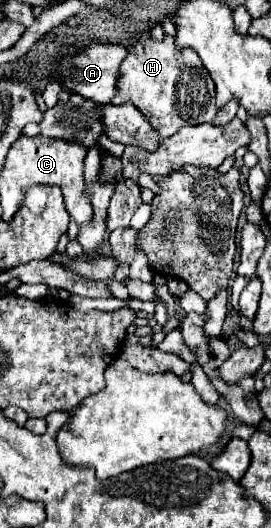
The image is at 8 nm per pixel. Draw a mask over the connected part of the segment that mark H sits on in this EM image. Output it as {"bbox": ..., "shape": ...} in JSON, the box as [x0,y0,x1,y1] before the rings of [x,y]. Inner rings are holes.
{"bbox":[112,35,218,138],"shape":[[[166,35],[162,41],[146,39],[128,49],[128,57],[120,67],[118,95],[112,99],[112,103],[134,103],[144,111],[154,129],[163,138],[167,138],[186,124],[212,123],[218,113],[214,95],[212,77],[208,77],[208,71],[204,69],[200,57],[192,49],[176,47],[174,37]],[[180,103],[196,103],[196,118],[181,117],[178,109],[188,107]]]}

